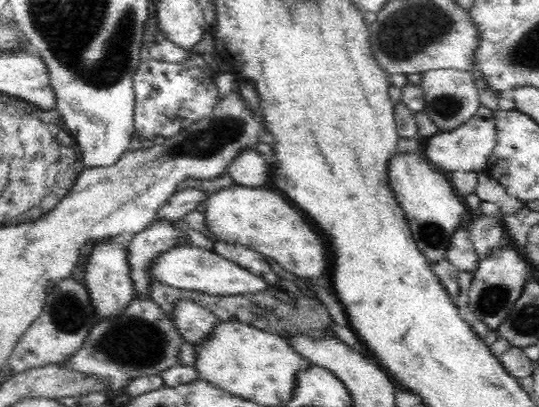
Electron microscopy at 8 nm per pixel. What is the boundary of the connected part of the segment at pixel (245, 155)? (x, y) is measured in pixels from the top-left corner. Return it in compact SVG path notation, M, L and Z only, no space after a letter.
M245 148L243 152L233 159L225 171L233 178L235 184L241 186L265 186L271 178L265 157L256 148Z

